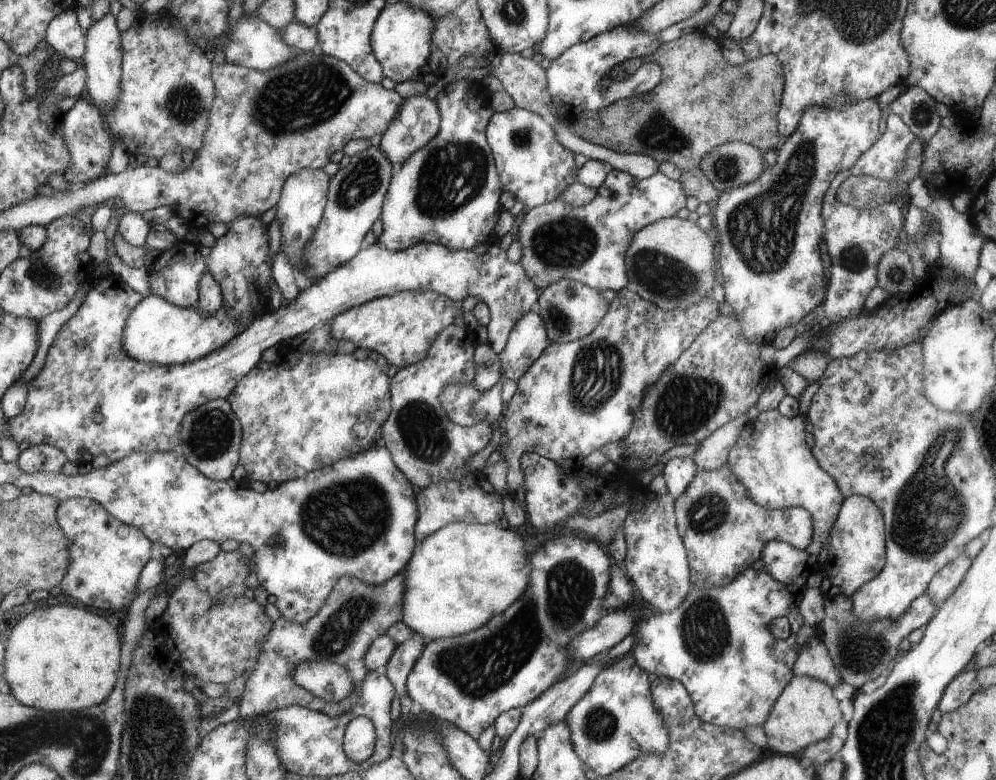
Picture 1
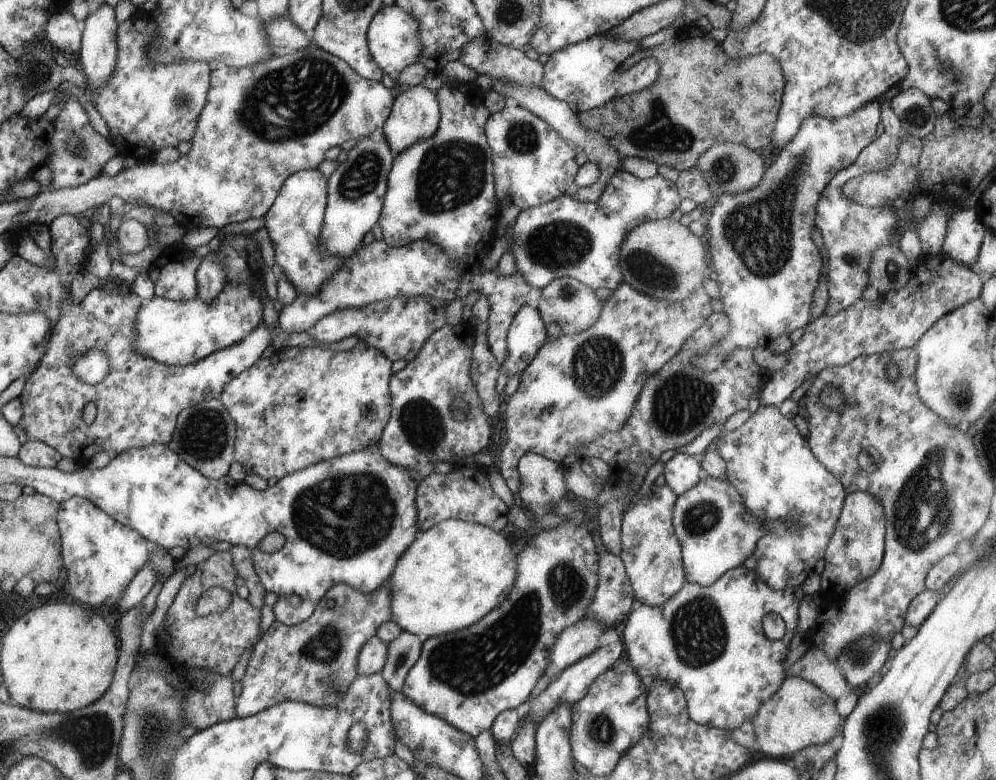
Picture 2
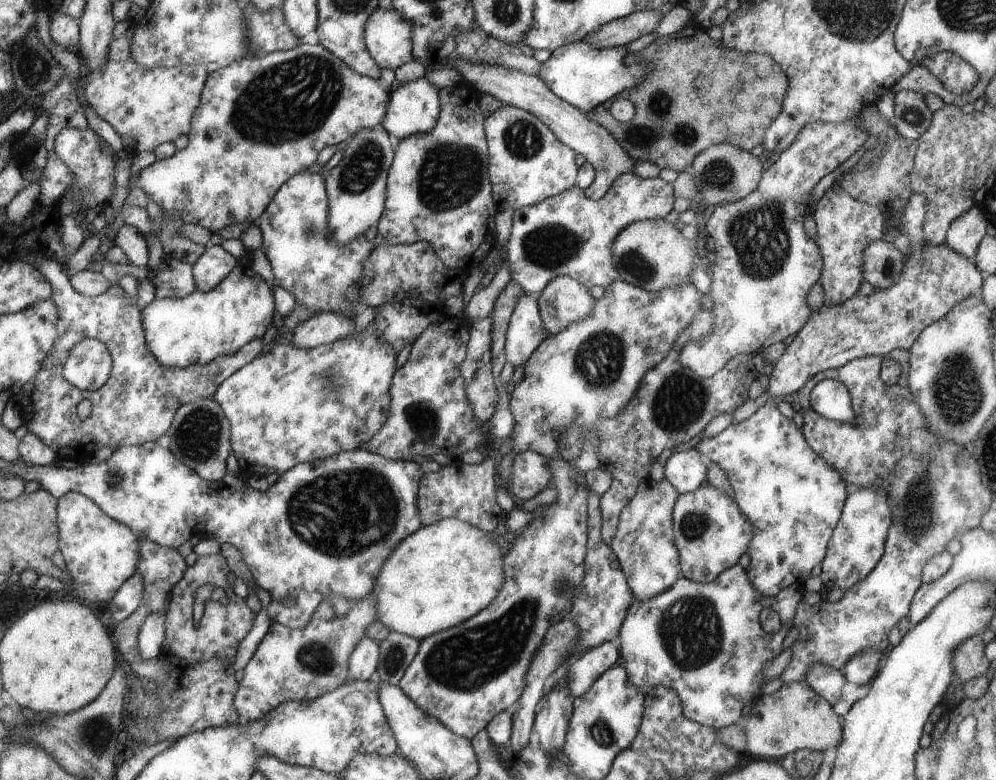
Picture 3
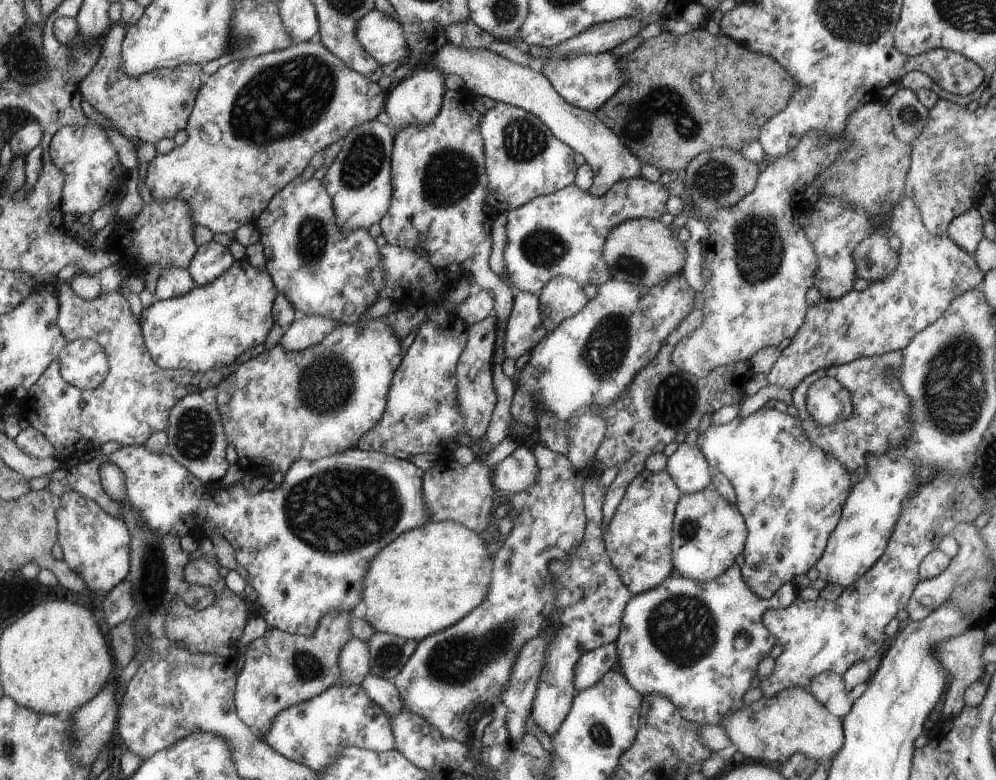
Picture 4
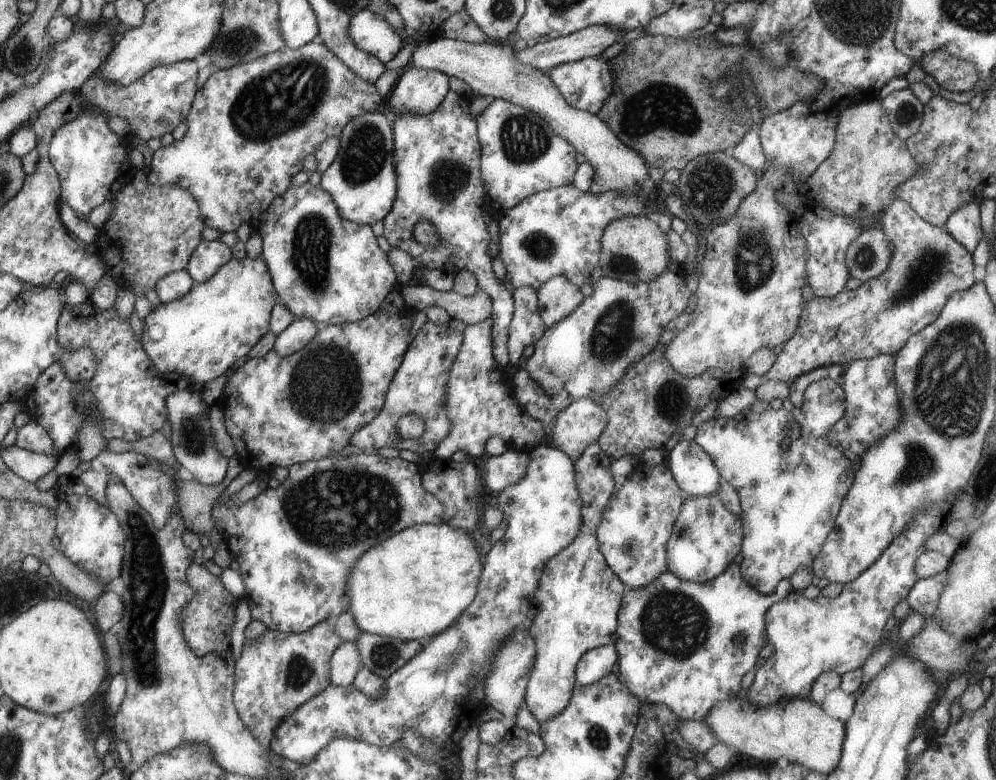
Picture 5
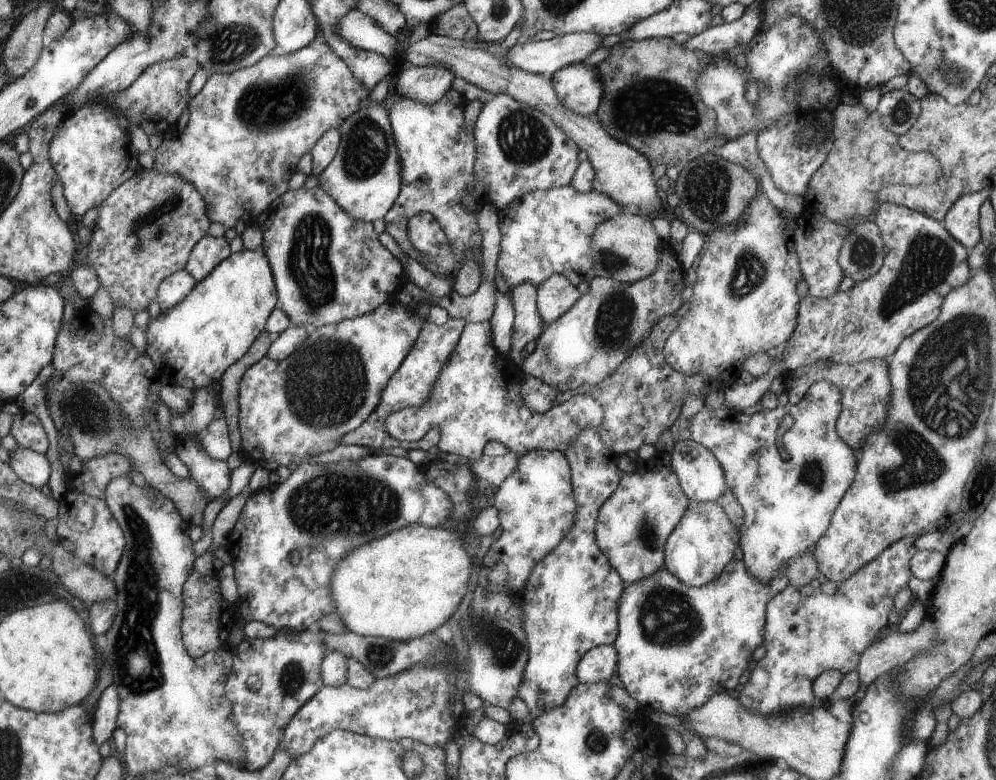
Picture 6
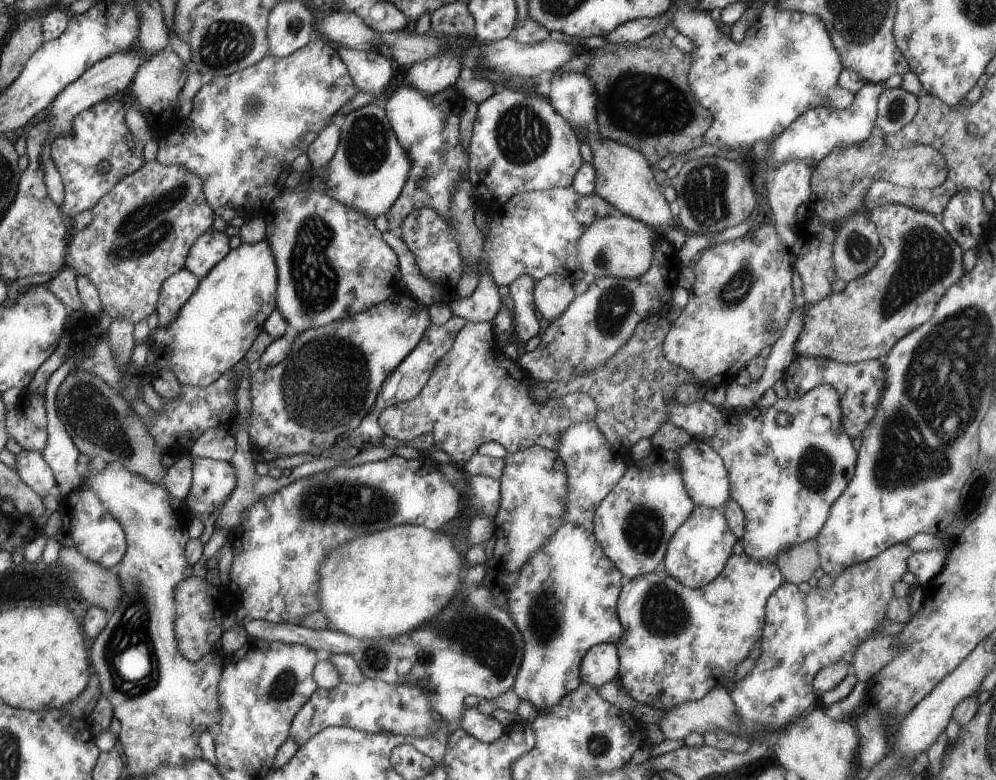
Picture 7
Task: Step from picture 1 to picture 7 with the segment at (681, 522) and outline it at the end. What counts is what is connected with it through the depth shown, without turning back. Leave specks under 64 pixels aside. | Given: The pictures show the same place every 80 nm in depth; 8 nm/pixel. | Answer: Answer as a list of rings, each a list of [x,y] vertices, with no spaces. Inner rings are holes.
[[[695,505],[694,512],[680,525],[677,532],[673,534],[668,542],[666,556],[663,558],[661,567],[669,575],[672,575],[684,586],[691,589],[699,589],[712,582],[724,570],[726,561],[732,556],[732,546],[739,538],[731,531],[722,508],[710,508],[702,505]]]

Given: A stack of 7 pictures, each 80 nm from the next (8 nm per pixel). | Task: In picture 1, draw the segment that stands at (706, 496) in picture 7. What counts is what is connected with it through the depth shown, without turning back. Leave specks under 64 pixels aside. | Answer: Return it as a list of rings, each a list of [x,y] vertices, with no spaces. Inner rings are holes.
[[[676,457],[669,460],[662,470],[668,493],[678,498],[698,473],[699,466],[690,457]]]

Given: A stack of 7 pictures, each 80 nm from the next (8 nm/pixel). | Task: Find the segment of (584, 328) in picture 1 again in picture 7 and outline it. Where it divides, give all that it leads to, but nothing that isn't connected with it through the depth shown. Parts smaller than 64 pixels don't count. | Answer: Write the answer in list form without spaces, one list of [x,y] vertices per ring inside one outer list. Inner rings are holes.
[[[548,275],[535,282],[535,308],[546,320],[554,321],[577,297],[573,281],[562,275]]]

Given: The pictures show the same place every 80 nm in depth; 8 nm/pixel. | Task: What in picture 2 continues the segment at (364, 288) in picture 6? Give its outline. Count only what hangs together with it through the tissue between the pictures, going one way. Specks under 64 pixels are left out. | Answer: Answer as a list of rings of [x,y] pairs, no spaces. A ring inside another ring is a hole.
[[[301,170],[292,174],[283,182],[282,190],[271,210],[265,214],[265,226],[275,247],[275,268],[280,268],[291,281],[300,288],[302,292],[314,294],[320,290],[323,284],[340,269],[343,269],[348,259],[334,256],[325,252],[322,243],[319,242],[322,236],[323,218],[326,216],[327,208],[327,186],[328,179],[318,170]]]

